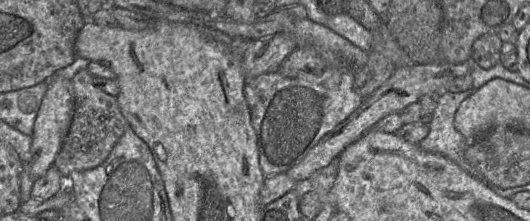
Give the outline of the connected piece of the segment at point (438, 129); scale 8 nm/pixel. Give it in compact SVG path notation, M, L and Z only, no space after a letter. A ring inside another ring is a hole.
M475 90L443 93L439 97L432 119L428 124L429 132L418 144L424 151L447 157L470 175L475 174L464 157L464 151L469 142L456 130L454 117L461 102L472 95Z

